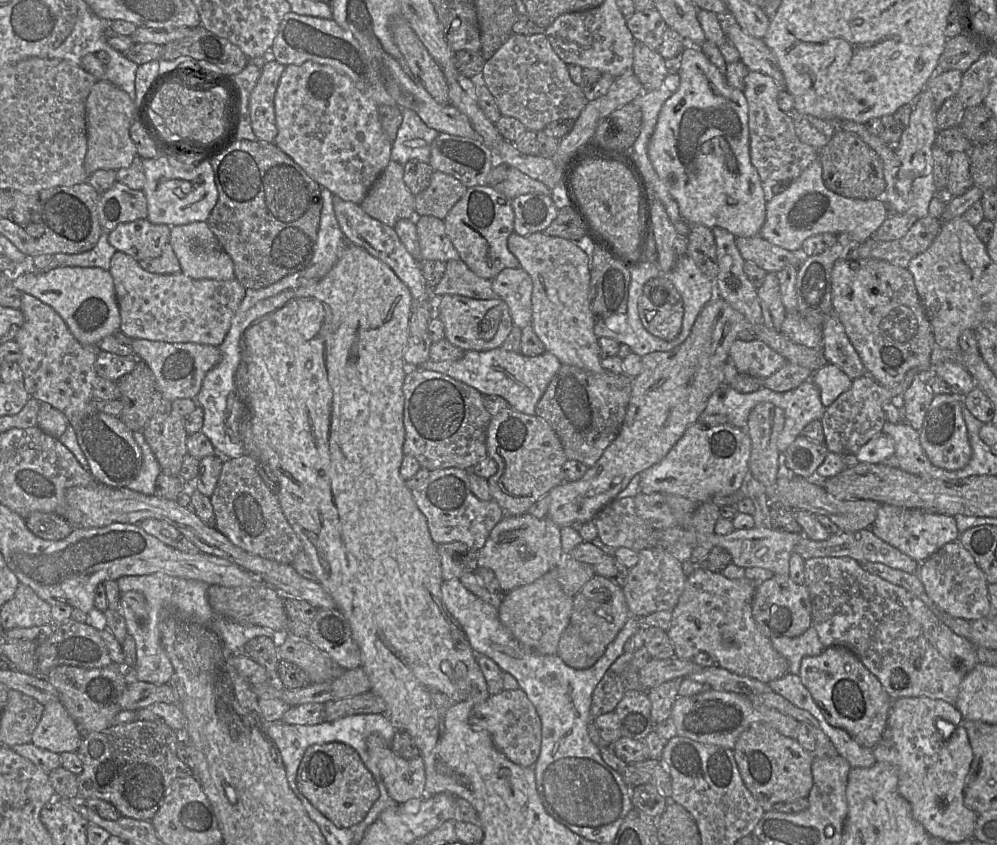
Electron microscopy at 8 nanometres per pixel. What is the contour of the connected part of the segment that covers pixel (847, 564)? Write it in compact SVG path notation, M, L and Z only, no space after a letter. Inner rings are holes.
M819 557L812 558L805 561L805 584L811 600L812 605L812 626L816 629L821 643L825 648L831 646L841 646L852 651L866 668L873 673L882 684L883 688L889 697L895 701L900 698L911 697L928 697L931 699L944 700L950 704L956 705L959 686L963 679L980 663L977 658L976 646L967 638L955 634L947 625L941 622L937 616L926 606L926 604L910 593L906 589L892 584L879 576L869 573L861 565L850 557ZM896 671L901 671L906 674L907 683L905 686L897 686L892 682L892 676Z

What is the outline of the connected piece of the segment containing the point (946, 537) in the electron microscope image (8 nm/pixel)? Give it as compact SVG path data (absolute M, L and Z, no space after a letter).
M891 505L880 506L871 531L878 538L897 548L919 564L926 561L947 543L959 541L961 536L953 516Z

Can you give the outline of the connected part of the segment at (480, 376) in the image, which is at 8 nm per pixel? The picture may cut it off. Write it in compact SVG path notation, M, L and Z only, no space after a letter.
M498 347L488 351L469 350L459 360L427 360L415 369L443 373L477 389L482 395L498 395L504 398L512 409L528 415L535 415L536 406L550 381L562 363L552 353L528 357L520 352L507 351Z

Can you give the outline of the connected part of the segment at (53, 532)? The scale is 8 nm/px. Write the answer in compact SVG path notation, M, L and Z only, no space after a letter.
M35 511L25 519L26 526L36 536L45 540L61 540L73 527L58 514Z

